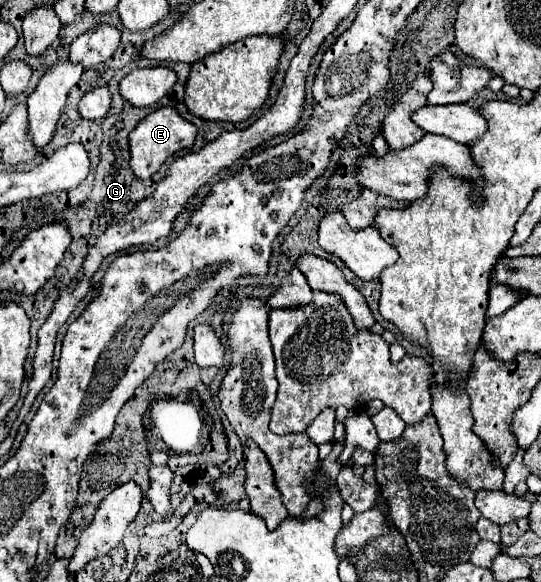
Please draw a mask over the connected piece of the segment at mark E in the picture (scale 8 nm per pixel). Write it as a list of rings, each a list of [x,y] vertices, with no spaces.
[[[158,108],[144,116],[138,126],[128,134],[128,146],[130,146],[130,168],[140,180],[148,180],[172,154],[176,154],[182,148],[192,148],[196,140],[196,126],[188,124],[180,118],[180,114],[174,108]]]

